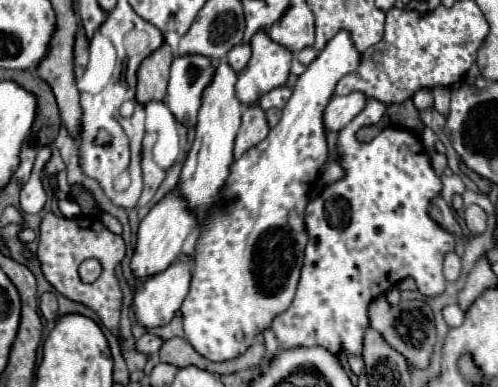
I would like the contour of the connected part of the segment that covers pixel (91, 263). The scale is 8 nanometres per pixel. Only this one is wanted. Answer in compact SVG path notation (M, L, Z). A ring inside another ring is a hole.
M84 260L80 264L80 278L84 282L94 282L102 272L102 264L98 260Z

